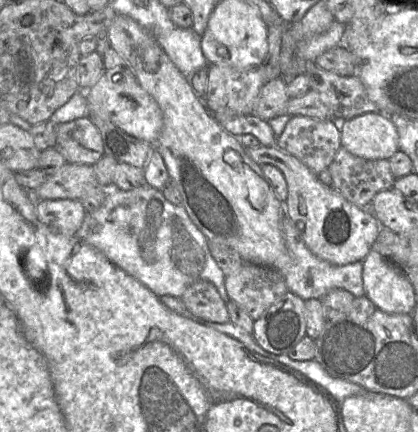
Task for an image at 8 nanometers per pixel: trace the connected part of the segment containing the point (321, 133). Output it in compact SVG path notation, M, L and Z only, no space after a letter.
M290 116L275 146L296 157L317 176L342 148L340 126L328 119Z

